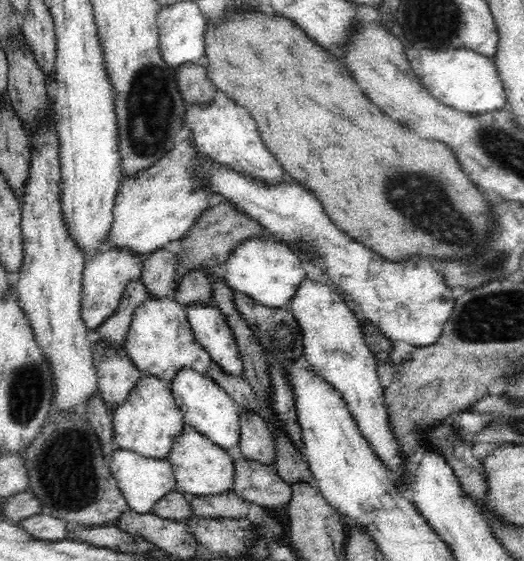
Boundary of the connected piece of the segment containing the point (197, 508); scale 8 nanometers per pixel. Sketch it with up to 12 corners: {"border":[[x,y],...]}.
{"border":[[233,489],[188,496],[194,518],[246,518],[250,503]]}

